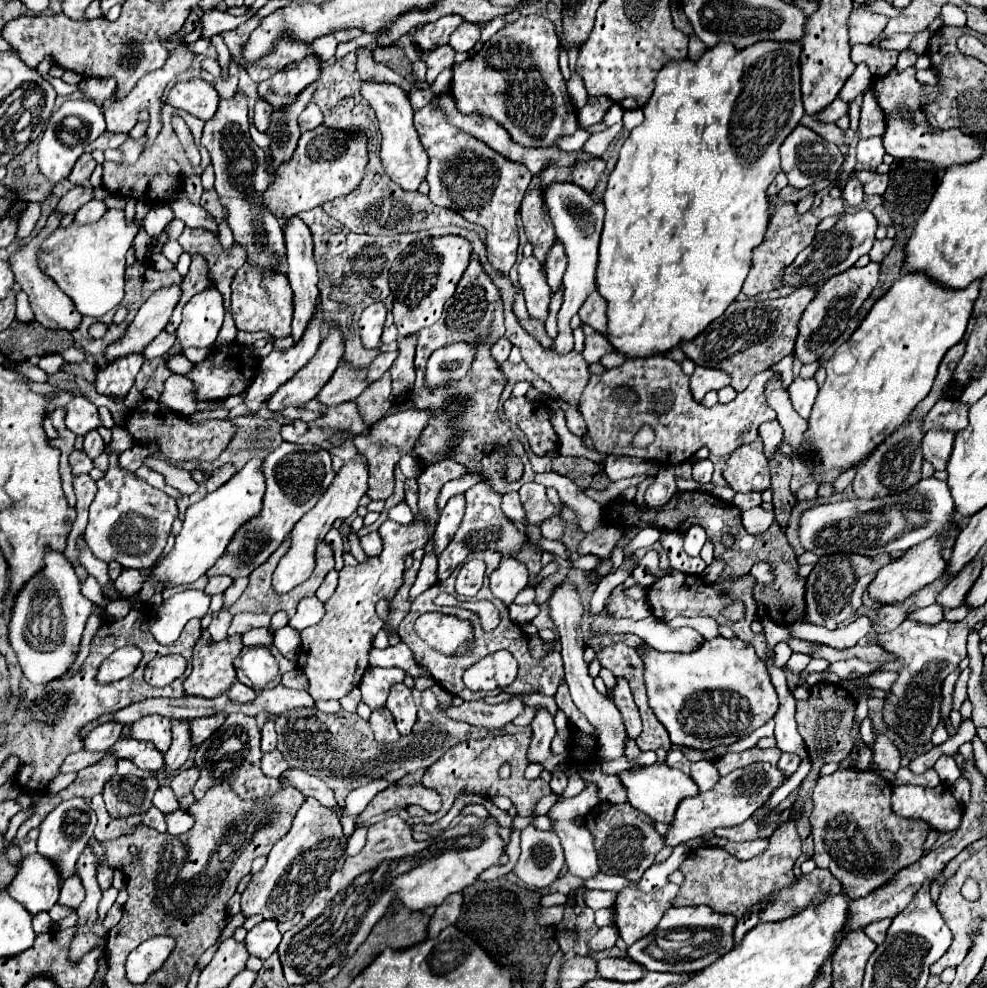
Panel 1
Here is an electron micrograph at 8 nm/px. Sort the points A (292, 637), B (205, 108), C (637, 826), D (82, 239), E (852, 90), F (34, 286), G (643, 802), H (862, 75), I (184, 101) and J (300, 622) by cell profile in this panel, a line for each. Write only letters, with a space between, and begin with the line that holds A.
A
B I
C
D
E H
F
G
J

